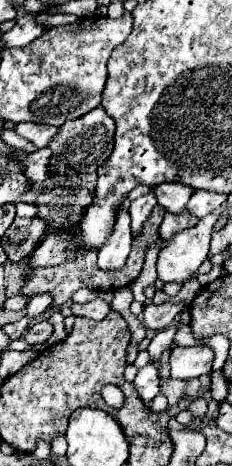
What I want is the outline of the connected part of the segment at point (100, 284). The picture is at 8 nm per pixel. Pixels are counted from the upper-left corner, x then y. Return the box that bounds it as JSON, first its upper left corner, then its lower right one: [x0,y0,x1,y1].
[20,205,166,309]

